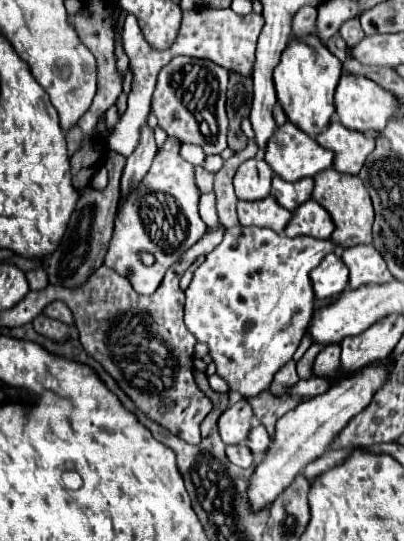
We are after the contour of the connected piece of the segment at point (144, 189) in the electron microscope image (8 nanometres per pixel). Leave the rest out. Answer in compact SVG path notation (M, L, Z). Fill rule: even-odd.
M177 138L165 140L151 164L151 170L145 174L143 182L127 194L115 218L115 230L111 246L105 254L105 266L127 276L139 294L153 294L159 288L167 268L209 230L199 216L201 190L195 184L195 166L183 160L179 150L181 142ZM139 252L151 252L155 256L155 264L145 266Z

